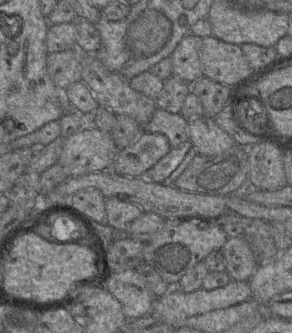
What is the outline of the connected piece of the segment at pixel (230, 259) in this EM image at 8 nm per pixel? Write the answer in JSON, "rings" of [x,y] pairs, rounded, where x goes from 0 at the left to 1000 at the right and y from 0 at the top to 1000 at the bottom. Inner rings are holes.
{"rings":[[[839,712],[784,715],[757,754],[791,838],[853,844],[880,805],[880,778]]]}

